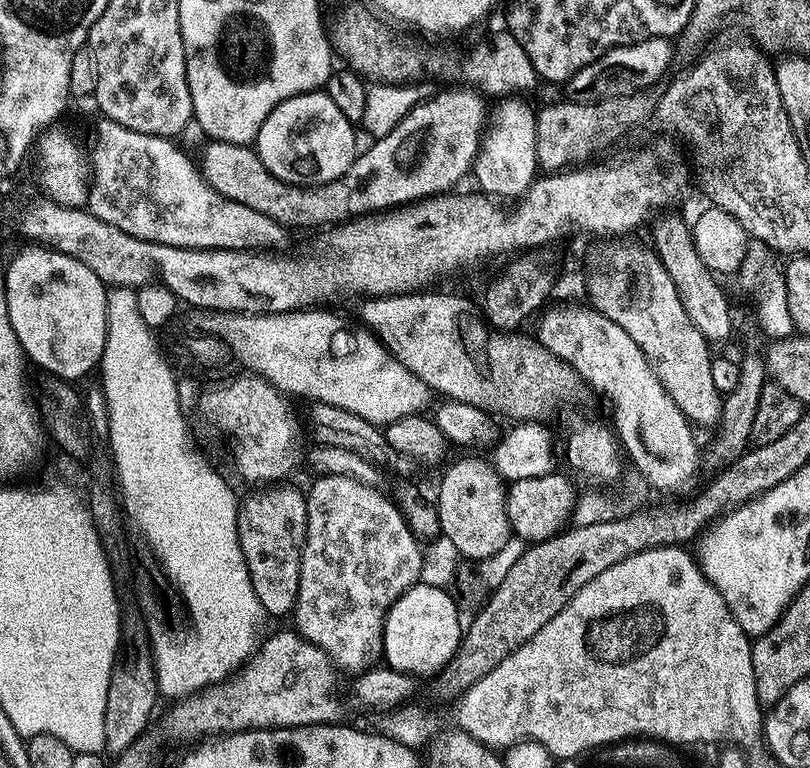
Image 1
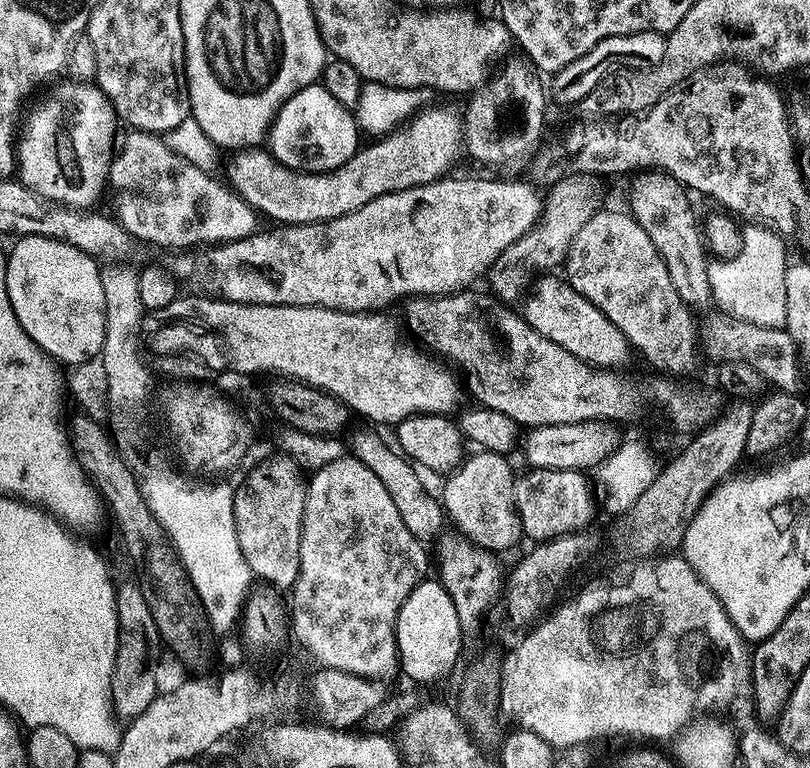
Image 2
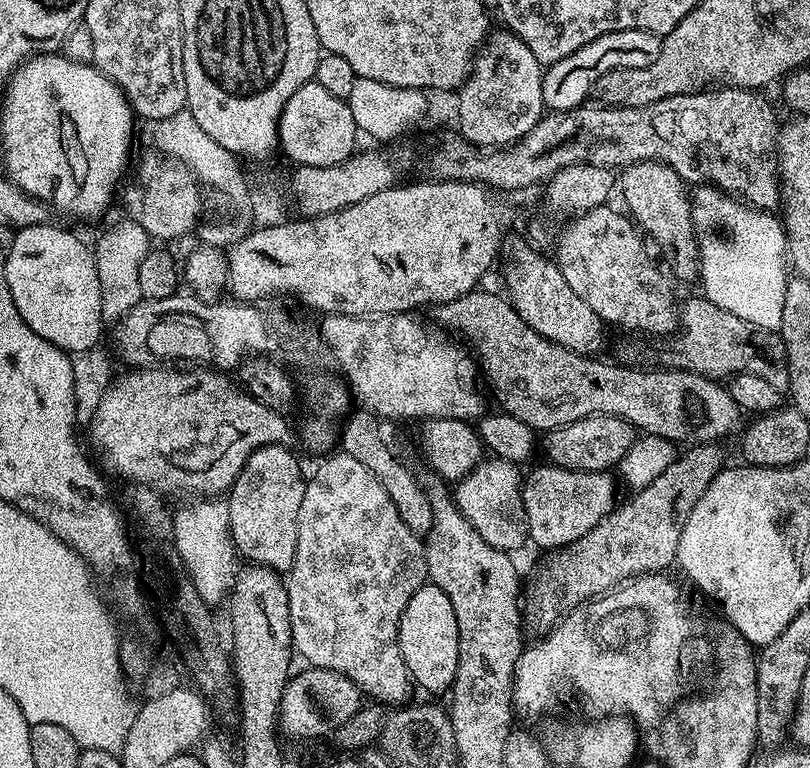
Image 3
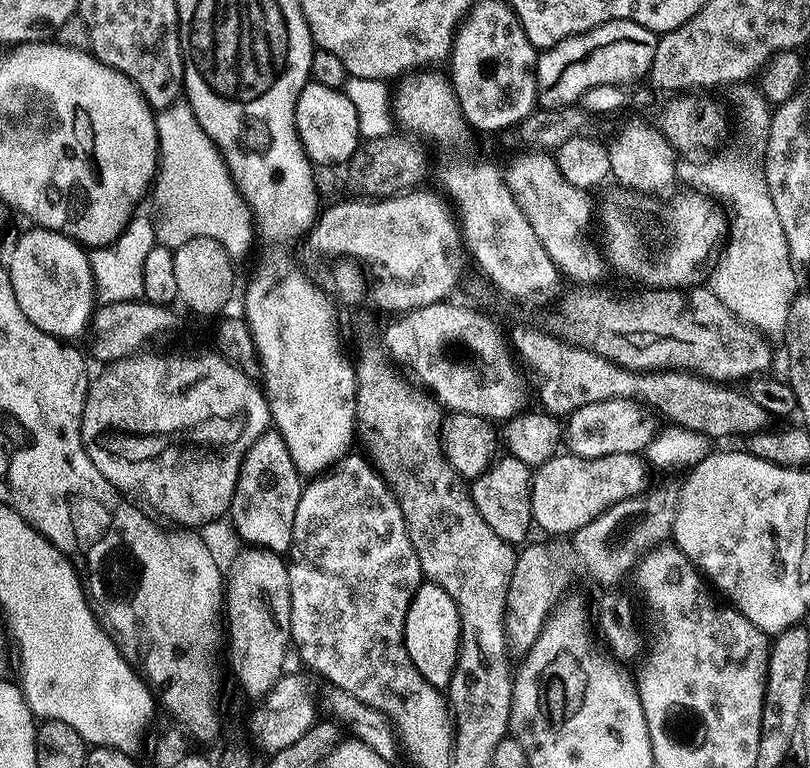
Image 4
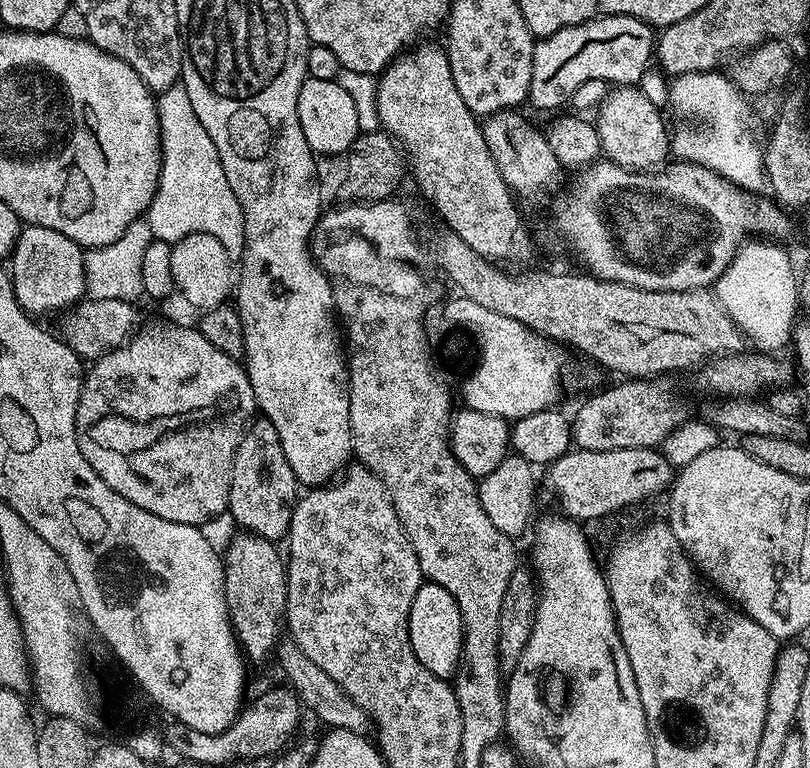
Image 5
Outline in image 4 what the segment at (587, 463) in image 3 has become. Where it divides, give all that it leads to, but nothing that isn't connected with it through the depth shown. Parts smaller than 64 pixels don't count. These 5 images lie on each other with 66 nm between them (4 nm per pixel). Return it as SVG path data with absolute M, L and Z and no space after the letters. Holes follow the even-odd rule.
M632 400L590 402L567 417L562 428L562 444L578 458L606 458L606 454L640 454L654 435L654 427L644 420L645 411Z

